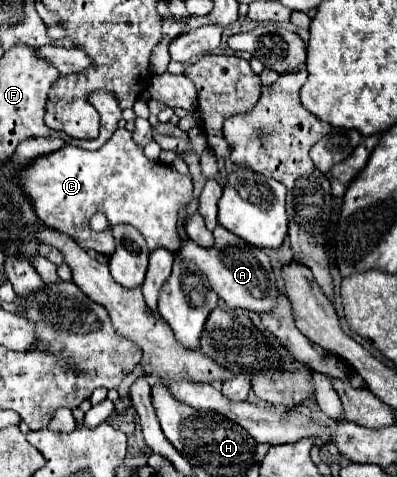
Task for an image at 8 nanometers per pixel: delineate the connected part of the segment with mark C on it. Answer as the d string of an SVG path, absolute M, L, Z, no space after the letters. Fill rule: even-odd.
M122 127L114 131L102 149L84 151L80 147L64 145L64 149L40 157L40 161L32 161L32 165L16 177L16 183L46 225L70 235L82 249L94 249L104 255L114 253L112 227L118 223L138 227L150 251L160 245L168 251L176 251L180 247L180 237L176 235L178 211L192 201L190 177L184 177L158 161L150 161L142 153L142 147L136 145L132 135ZM98 211L104 211L110 225L102 233L90 229L90 217Z

